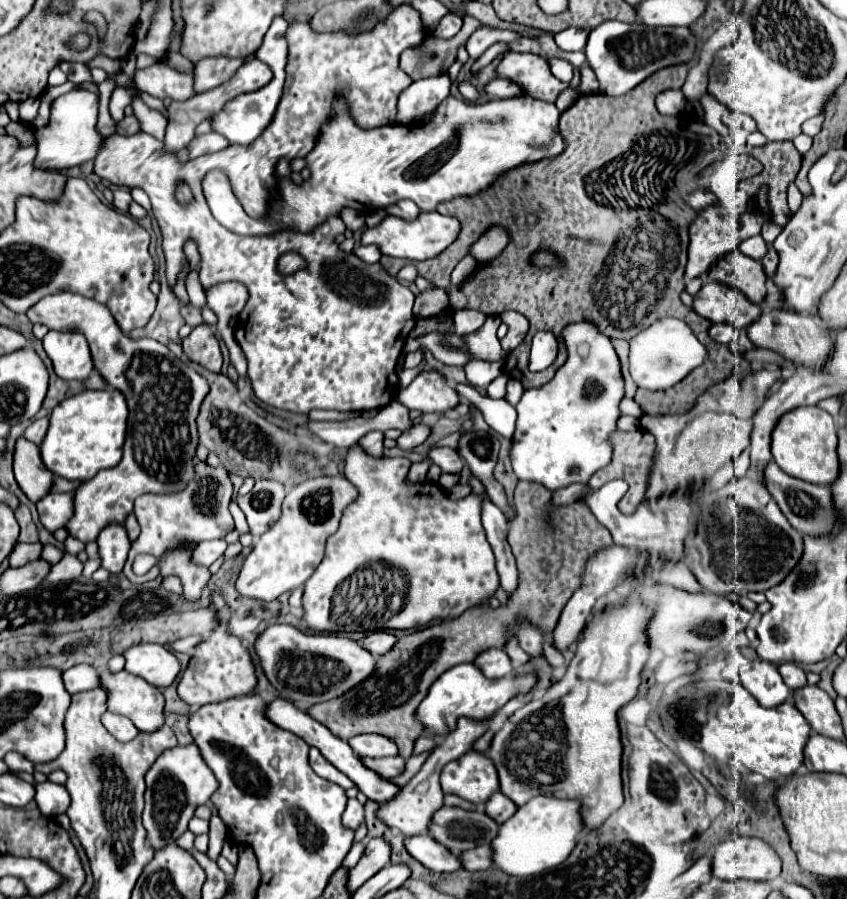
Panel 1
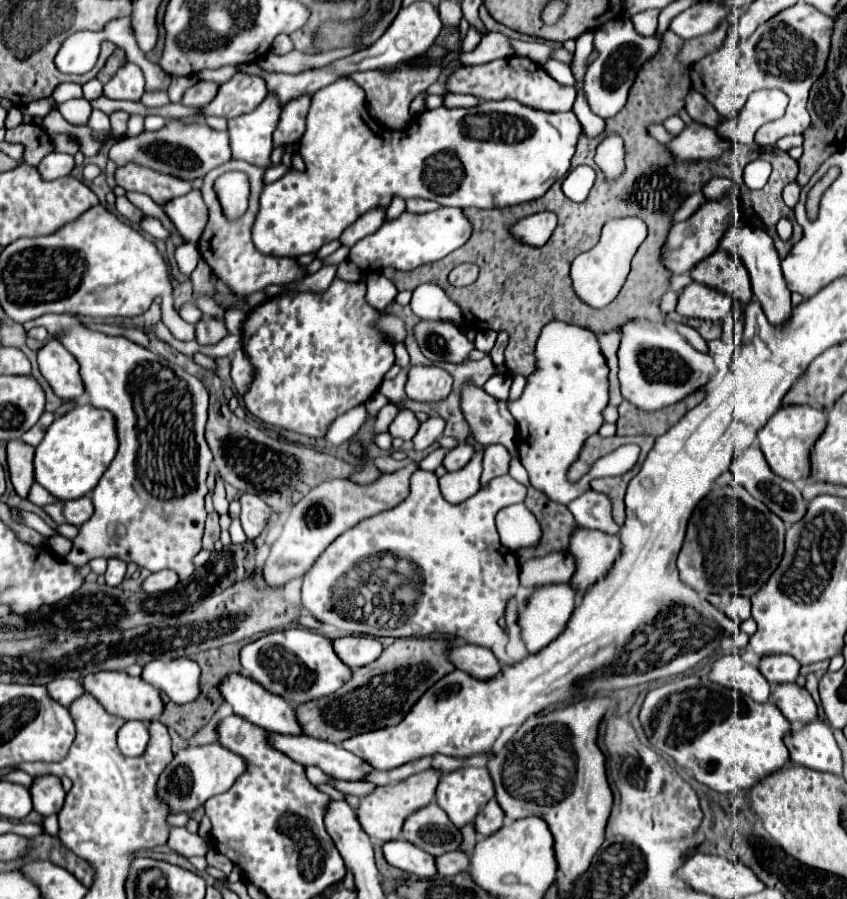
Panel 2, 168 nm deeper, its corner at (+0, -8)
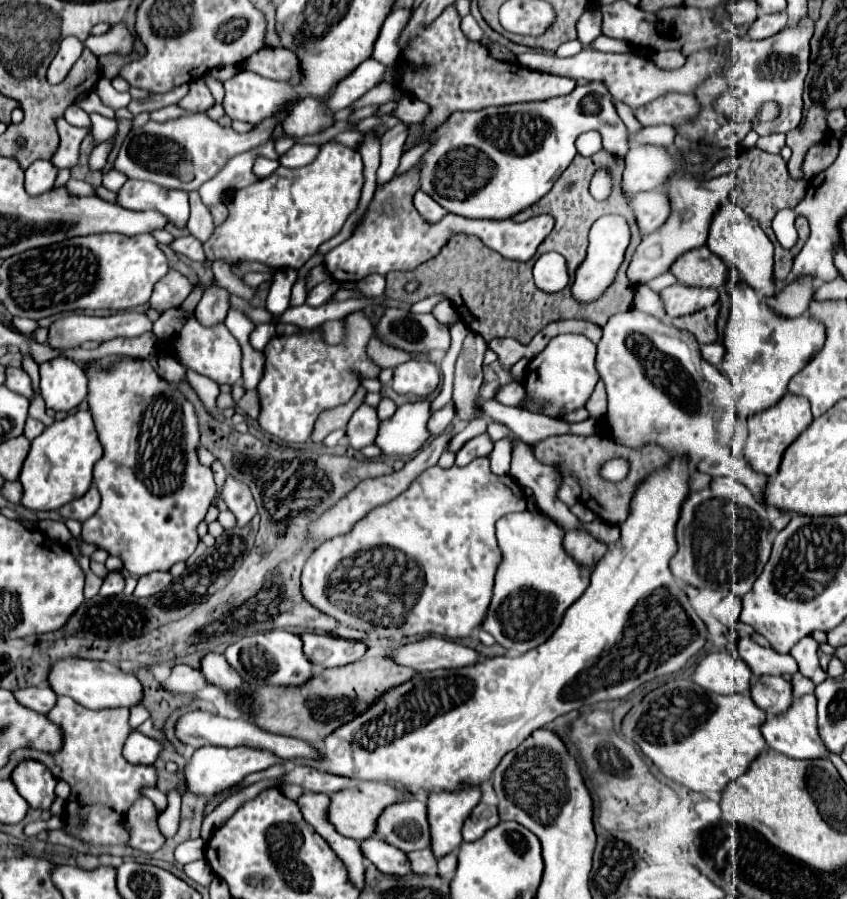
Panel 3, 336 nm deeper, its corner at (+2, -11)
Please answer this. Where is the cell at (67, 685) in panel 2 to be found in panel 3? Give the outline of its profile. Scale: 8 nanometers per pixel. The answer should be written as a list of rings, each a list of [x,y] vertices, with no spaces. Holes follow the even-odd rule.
[[[29,687],[29,689],[21,689],[15,693],[17,701],[25,707],[31,707],[37,713],[45,713],[49,709],[53,709],[53,703],[57,701],[57,695],[51,687]]]

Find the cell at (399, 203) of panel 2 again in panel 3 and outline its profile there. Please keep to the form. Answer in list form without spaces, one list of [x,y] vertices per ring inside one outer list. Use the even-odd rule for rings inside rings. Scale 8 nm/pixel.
[[[424,143],[417,146],[408,152],[404,153],[400,159],[399,167],[396,171],[396,175],[403,174],[406,171],[412,169],[418,162],[421,156],[429,149],[431,143]]]

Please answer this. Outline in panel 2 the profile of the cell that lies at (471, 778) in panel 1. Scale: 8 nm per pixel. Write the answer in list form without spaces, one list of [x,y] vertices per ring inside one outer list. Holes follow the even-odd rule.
[[[459,768],[443,774],[437,786],[437,804],[461,830],[493,798],[493,780],[487,768]]]

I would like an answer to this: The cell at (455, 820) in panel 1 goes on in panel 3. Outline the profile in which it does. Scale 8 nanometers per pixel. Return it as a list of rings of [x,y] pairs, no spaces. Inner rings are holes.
[[[409,799],[405,803],[395,803],[387,807],[381,821],[377,821],[375,837],[399,847],[405,853],[429,849],[431,833],[427,821],[427,803]]]

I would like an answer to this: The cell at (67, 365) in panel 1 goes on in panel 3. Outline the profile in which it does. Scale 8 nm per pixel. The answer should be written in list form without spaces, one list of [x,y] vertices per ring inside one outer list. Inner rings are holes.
[[[55,357],[39,365],[41,395],[47,407],[55,411],[71,411],[87,397],[87,377],[83,369],[67,359]]]

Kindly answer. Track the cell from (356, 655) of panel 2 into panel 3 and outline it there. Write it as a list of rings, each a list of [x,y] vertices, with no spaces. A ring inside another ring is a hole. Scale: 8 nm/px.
[[[303,633],[301,639],[305,655],[317,669],[343,667],[347,663],[355,663],[367,653],[367,645],[363,641],[349,641],[333,635],[313,633]]]

